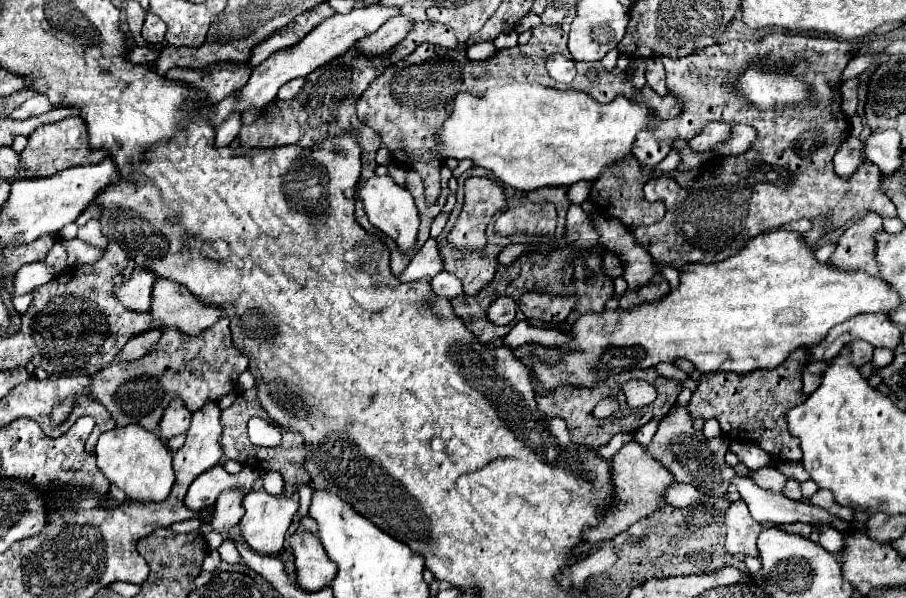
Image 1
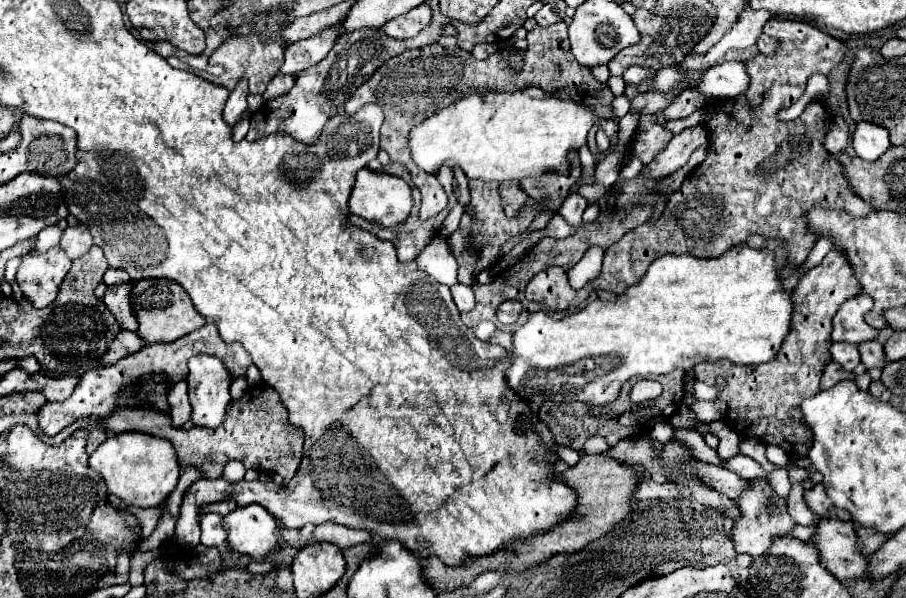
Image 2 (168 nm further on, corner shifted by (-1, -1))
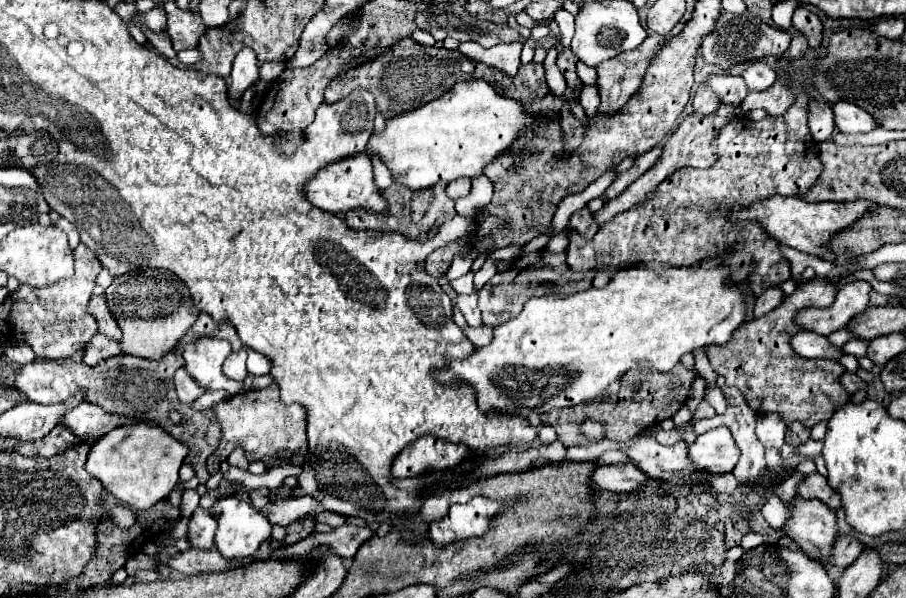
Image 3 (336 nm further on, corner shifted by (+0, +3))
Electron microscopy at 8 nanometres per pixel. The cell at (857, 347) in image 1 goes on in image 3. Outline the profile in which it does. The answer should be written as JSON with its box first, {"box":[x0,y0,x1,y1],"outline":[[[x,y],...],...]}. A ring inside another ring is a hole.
{"box":[791,331,843,361],"outline":[[[801,331],[791,339],[793,349],[807,357],[807,359],[831,359],[831,361],[839,361],[843,357],[843,349],[829,343],[827,337],[817,335],[813,331]]]}

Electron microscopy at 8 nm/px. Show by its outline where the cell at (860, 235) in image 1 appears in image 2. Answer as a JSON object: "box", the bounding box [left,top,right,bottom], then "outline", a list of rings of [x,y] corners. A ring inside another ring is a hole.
{"box":[694,249,862,459],"outline":[[[830,249],[824,261],[810,269],[796,285],[792,293],[792,321],[790,333],[782,341],[778,355],[764,365],[734,365],[728,361],[698,363],[694,367],[696,379],[714,385],[716,377],[724,377],[728,383],[720,393],[720,399],[728,401],[728,423],[742,437],[758,437],[764,443],[782,447],[790,459],[806,457],[812,447],[812,431],[804,423],[800,403],[810,395],[820,393],[820,377],[830,361],[828,347],[832,343],[832,317],[840,305],[862,291],[858,279],[852,275],[852,267],[844,259],[840,249]]]}

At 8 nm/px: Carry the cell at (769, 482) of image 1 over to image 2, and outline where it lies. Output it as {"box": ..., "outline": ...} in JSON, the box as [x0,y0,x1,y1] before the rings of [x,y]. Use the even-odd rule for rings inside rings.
{"box":[724,455,768,479],"outline":[[[734,455],[728,461],[724,461],[724,465],[726,465],[726,469],[734,471],[742,479],[754,479],[754,477],[766,477],[768,475],[754,459],[750,459],[746,455]]]}

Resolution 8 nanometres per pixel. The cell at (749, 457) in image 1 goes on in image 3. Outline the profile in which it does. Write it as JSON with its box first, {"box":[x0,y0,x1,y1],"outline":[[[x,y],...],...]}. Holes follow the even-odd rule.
{"box":[757,415,785,451],"outline":[[[773,415],[759,417],[757,419],[757,437],[761,439],[761,443],[765,447],[773,447],[773,449],[781,451],[781,447],[785,445],[785,425]]]}

